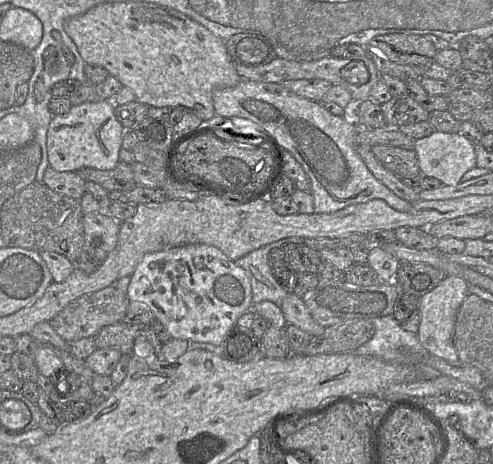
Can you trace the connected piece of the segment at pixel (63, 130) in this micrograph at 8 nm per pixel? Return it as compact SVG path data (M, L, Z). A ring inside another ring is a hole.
M95 96L72 103L66 112L52 113L48 137L48 166L57 170L111 168L120 161L125 127L111 97Z

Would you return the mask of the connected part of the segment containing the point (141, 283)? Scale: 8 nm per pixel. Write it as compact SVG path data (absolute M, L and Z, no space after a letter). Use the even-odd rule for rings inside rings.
M188 244L146 254L130 276L127 295L130 302L140 302L148 306L153 313L155 320L160 321L166 327L172 338L195 342L206 342L214 345L221 345L228 332L236 325L239 316L248 309L251 309L253 305L251 282L246 271L239 267L235 261L228 258L221 250L207 244Z

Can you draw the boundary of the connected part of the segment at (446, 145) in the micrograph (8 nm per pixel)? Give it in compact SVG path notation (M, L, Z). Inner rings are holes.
M434 130L430 135L415 140L413 150L423 176L438 179L442 186L460 184L463 175L476 167L475 144L461 133L445 133Z

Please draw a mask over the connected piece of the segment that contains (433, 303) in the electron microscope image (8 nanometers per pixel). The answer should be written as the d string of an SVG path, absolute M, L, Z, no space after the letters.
M446 276L438 286L418 300L417 309L421 316L419 329L416 333L418 340L429 353L448 362L459 360L453 343L453 336L457 312L468 294L468 283L463 278Z

